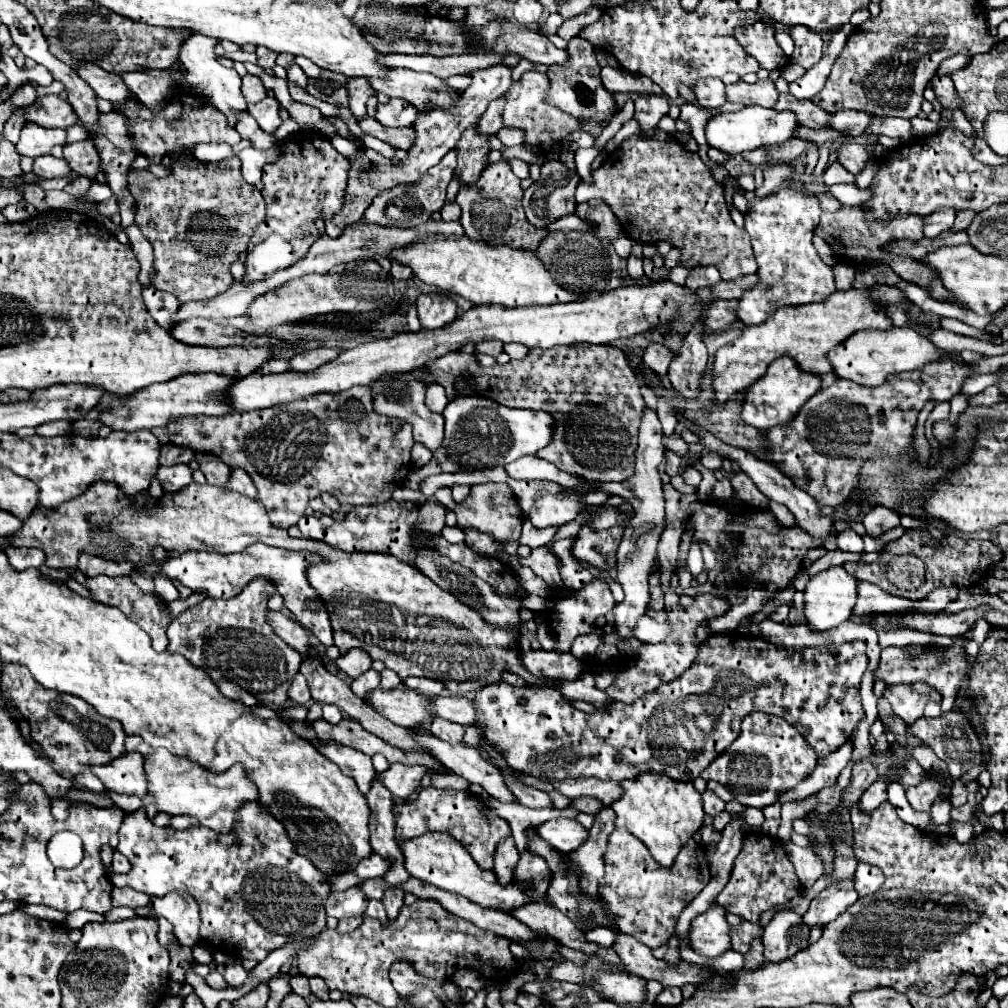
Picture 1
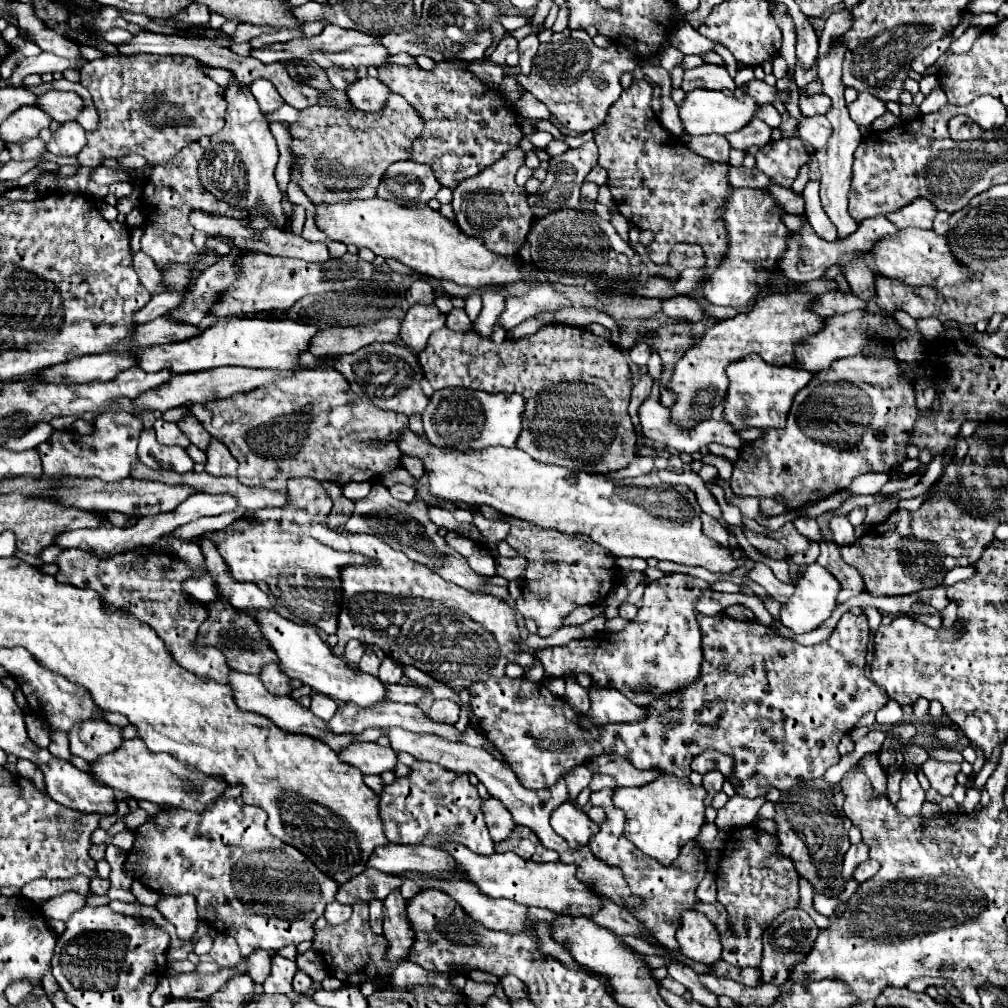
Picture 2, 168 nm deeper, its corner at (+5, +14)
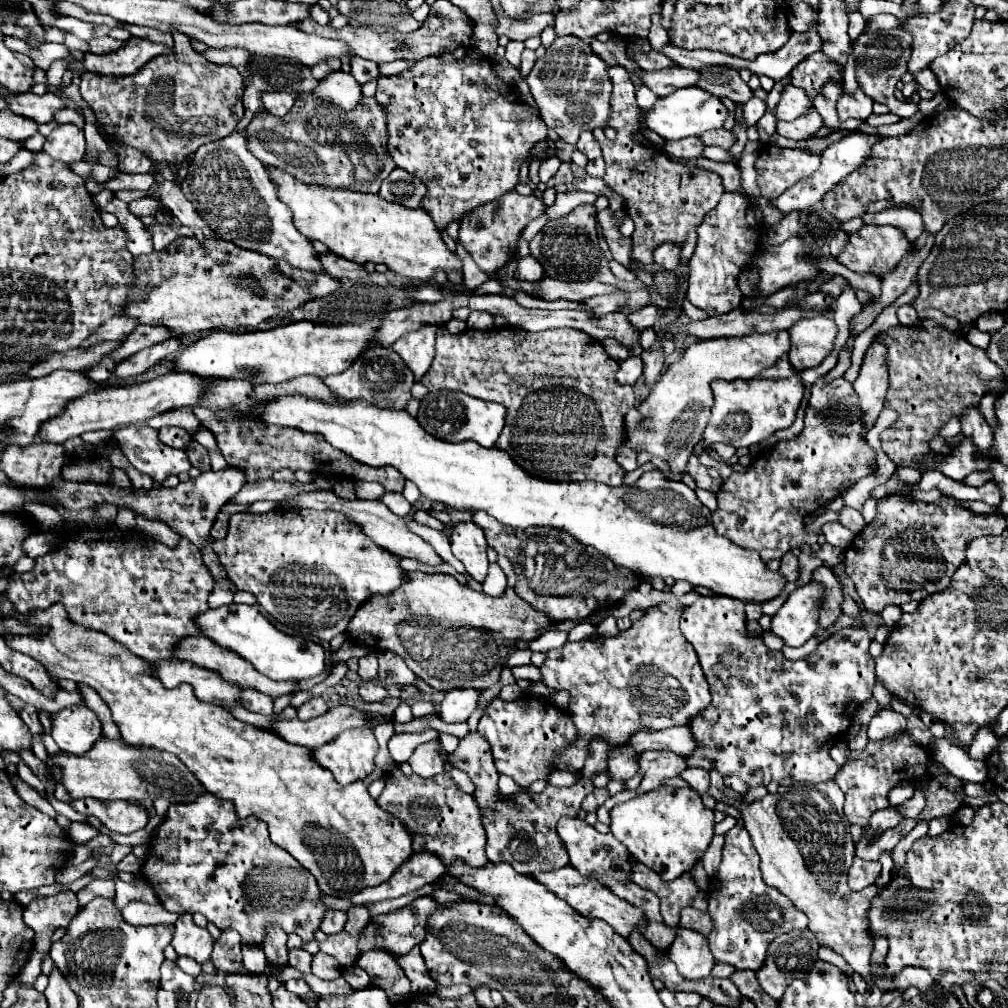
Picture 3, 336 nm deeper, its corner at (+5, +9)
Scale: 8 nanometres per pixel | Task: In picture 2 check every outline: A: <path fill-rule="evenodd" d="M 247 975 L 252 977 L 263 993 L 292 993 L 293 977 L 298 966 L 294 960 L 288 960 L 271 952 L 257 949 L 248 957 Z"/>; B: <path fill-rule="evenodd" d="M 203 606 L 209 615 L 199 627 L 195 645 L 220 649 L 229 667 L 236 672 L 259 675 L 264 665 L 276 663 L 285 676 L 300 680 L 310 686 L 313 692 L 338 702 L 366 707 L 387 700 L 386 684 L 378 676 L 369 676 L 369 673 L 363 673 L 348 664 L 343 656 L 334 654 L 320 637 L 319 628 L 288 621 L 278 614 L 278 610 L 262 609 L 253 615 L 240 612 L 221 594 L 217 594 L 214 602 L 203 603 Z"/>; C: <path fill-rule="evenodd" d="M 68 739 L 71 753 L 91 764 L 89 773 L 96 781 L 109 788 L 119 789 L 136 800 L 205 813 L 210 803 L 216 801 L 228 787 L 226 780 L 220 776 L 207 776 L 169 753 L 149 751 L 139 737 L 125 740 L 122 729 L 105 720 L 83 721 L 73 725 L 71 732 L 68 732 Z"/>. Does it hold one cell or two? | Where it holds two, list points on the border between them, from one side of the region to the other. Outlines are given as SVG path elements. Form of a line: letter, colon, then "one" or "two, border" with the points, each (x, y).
A: two, border (273, 954), (271, 956), (270, 971), (261, 987)
B: two, border (252, 615), (252, 618), (259, 625), (260, 634), (276, 654), (279, 663)
C: two, border (125, 740), (114, 751), (107, 752), (98, 757), (91, 764)

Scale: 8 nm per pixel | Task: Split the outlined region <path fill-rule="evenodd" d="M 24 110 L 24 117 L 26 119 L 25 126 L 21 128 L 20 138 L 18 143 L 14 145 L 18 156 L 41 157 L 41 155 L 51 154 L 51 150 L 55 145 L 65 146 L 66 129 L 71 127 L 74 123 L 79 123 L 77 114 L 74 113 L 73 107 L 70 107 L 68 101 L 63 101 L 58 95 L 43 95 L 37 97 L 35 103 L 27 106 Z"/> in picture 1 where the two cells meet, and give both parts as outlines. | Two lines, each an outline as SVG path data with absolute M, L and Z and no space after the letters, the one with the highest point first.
M54 94L37 97L35 103L23 110L26 122L38 123L45 128L66 130L74 123L80 122L69 102Z
M25 122L21 128L18 143L14 145L18 156L41 157L41 155L51 154L55 145L65 146L66 130L56 128L41 127L38 123Z

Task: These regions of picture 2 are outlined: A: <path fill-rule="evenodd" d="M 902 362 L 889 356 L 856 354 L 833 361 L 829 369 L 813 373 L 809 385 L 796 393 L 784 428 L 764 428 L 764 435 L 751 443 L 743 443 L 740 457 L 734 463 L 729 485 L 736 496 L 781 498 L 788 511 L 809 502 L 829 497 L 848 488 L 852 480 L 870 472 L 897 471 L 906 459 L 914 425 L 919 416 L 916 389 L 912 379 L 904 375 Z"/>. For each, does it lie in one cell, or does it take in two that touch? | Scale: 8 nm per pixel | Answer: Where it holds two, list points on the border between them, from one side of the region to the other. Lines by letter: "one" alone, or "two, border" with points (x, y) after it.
A: one

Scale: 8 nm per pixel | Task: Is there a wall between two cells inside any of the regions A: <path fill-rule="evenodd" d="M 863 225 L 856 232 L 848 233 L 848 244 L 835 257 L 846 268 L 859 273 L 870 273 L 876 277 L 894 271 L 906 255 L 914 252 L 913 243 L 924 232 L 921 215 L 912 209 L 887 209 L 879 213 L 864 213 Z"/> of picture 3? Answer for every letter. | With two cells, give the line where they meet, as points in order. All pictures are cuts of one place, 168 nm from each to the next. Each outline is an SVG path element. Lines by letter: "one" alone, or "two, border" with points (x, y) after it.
A: two, border (865, 225), (893, 225), (909, 241), (913, 242)

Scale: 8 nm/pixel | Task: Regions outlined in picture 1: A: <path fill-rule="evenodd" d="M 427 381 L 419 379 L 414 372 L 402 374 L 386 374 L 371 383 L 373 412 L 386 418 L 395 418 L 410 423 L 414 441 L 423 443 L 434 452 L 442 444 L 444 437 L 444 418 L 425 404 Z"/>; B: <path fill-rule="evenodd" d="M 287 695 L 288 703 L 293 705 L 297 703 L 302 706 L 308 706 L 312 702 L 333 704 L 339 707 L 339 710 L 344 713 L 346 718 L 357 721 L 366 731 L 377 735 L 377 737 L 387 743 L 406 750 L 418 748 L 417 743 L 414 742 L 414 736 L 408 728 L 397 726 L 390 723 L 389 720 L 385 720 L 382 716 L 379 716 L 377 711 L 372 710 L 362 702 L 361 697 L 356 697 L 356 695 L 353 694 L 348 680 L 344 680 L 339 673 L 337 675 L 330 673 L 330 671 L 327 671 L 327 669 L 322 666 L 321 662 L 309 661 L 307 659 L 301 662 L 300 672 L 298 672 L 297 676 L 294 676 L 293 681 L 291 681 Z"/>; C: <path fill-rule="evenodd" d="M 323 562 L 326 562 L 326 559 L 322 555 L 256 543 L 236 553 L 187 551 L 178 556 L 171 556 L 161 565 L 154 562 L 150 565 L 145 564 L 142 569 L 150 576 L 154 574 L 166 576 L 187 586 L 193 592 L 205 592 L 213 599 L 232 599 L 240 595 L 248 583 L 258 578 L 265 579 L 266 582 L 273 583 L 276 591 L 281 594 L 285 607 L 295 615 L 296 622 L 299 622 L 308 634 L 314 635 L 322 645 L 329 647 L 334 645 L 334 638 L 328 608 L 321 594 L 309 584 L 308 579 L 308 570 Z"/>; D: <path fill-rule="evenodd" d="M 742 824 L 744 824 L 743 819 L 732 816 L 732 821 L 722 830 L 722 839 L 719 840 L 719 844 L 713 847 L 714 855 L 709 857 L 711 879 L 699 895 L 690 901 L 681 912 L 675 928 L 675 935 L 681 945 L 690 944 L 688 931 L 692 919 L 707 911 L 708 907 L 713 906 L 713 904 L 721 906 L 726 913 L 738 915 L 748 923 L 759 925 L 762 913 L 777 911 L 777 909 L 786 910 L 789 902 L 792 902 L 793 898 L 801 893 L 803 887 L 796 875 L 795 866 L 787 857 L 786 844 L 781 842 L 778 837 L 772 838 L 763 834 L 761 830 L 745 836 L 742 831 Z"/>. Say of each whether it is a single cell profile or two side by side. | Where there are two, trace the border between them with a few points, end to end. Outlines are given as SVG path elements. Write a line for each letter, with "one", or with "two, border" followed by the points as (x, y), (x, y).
A: one
B: two, border (300, 672), (306, 680), (312, 701)
C: one
D: two, border (745, 836), (739, 852), (733, 861), (728, 880), (716, 896), (716, 903)

